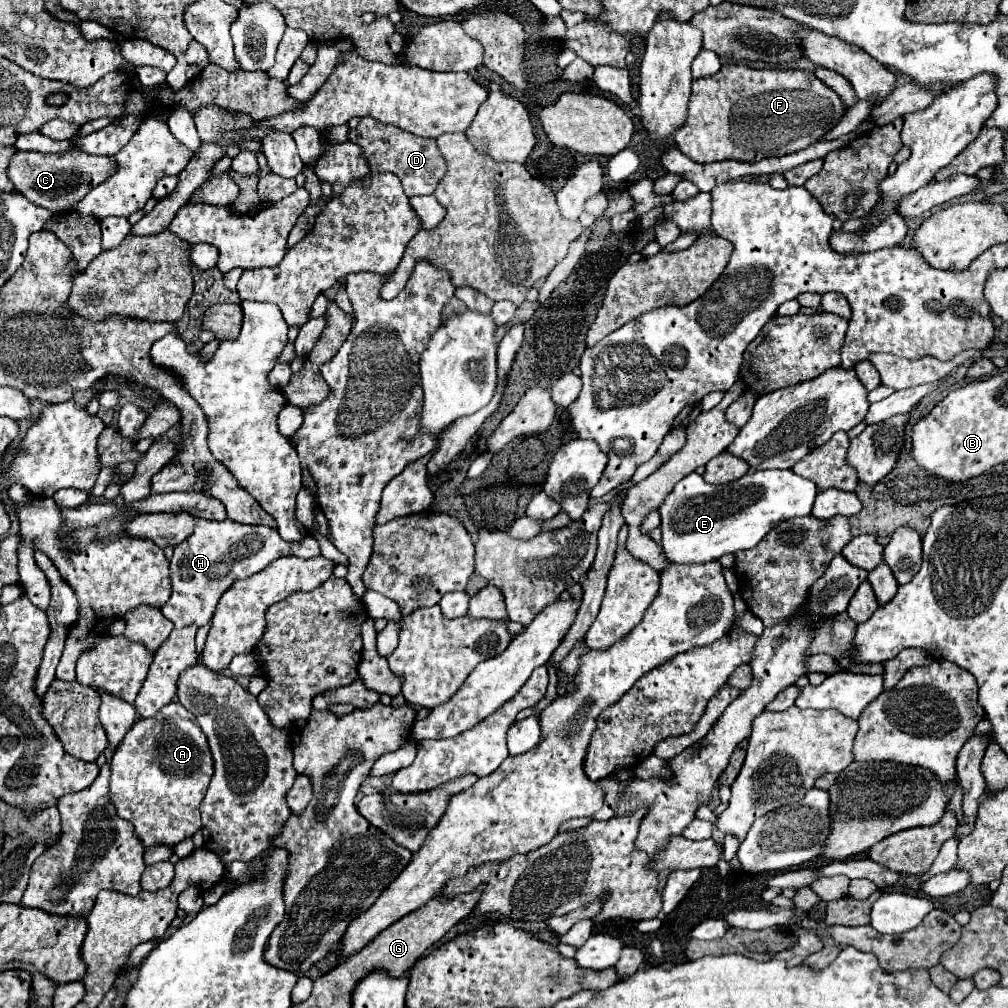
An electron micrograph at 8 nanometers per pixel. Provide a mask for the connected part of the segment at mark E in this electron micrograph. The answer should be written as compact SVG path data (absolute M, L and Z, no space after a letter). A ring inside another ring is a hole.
M755 470L729 484L709 484L697 472L679 480L659 506L659 548L669 564L705 564L723 554L749 550L779 522L811 514L817 486L793 470Z

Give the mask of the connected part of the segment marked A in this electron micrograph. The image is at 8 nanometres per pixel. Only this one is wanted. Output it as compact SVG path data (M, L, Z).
M179 702L163 706L153 718L141 718L127 732L111 758L111 784L109 796L117 806L117 814L135 826L135 834L143 840L145 848L155 844L175 846L193 836L201 828L199 804L205 798L209 780L213 776L213 758L207 738L199 728L195 716Z

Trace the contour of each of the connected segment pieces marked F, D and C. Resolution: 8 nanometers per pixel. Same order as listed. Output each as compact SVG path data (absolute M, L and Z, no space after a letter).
M727 64L717 74L693 80L693 92L689 100L689 118L687 124L675 132L675 142L679 150L699 164L709 164L715 160L741 160L741 162L759 162L771 156L785 156L799 152L811 144L817 144L825 134L835 128L845 116L847 106L841 96L831 92L813 72L793 70L793 68L749 68L739 64Z
M361 118L357 128L349 130L349 140L355 140L359 144L369 160L371 172L393 172L399 176L403 190L407 196L423 196L433 194L437 182L443 178L443 172L447 170L443 164L443 158L439 156L439 148L433 138L417 138L415 134L403 132L397 126L381 124L371 118Z
M15 152L7 174L15 190L19 190L27 200L41 204L45 208L67 208L81 200L95 184L101 184L111 174L109 156L87 156L85 152L61 152L61 154L41 154L41 152Z

